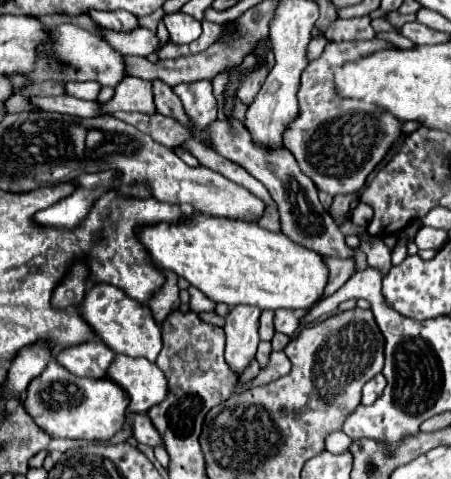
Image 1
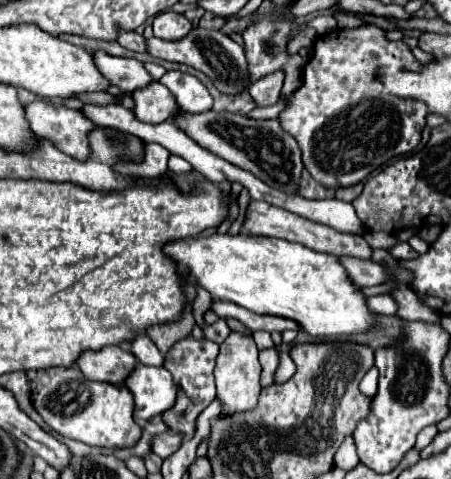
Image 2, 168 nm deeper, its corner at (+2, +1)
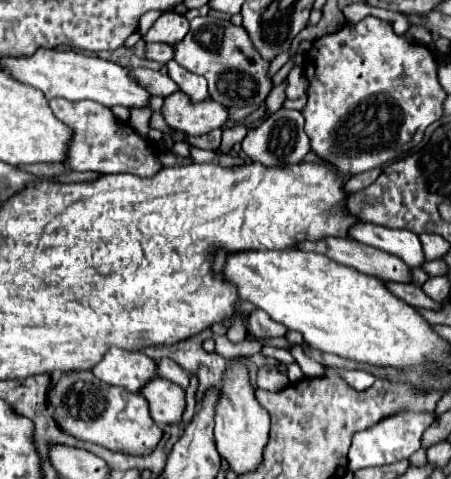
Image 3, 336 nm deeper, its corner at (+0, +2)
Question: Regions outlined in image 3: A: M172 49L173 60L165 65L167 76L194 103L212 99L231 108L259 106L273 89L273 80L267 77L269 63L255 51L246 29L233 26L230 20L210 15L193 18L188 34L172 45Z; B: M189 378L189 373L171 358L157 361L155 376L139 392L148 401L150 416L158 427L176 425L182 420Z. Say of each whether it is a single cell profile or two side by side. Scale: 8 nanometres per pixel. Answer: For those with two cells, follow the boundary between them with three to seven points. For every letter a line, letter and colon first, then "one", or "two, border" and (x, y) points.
A: two, border (173, 58), (179, 65), (199, 74), (206, 81), (207, 92), (210, 98)
B: two, border (155, 374), (173, 381), (184, 389)

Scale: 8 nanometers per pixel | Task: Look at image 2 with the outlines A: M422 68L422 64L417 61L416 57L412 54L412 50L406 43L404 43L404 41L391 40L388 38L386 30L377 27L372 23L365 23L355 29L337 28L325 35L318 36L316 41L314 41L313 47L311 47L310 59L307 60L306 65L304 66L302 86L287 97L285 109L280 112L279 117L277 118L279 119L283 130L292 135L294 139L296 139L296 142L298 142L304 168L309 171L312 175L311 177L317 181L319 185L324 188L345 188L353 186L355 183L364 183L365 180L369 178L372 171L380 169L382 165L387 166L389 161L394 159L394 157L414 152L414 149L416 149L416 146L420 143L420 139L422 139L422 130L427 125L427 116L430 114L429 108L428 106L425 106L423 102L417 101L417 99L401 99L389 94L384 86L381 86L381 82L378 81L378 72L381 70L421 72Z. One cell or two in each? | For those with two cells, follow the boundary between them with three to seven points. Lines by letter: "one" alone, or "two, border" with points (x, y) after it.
A: one

